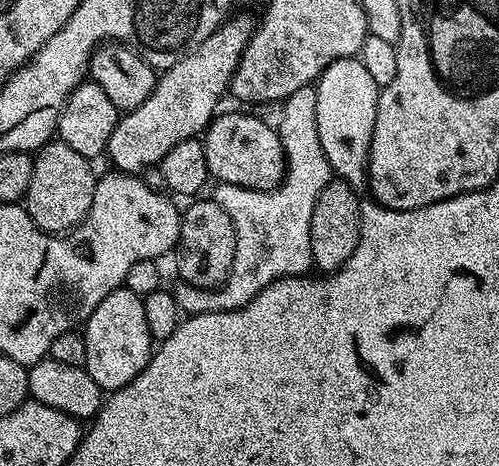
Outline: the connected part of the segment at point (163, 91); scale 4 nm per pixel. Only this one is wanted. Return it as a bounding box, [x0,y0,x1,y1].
[106,17,256,175]

